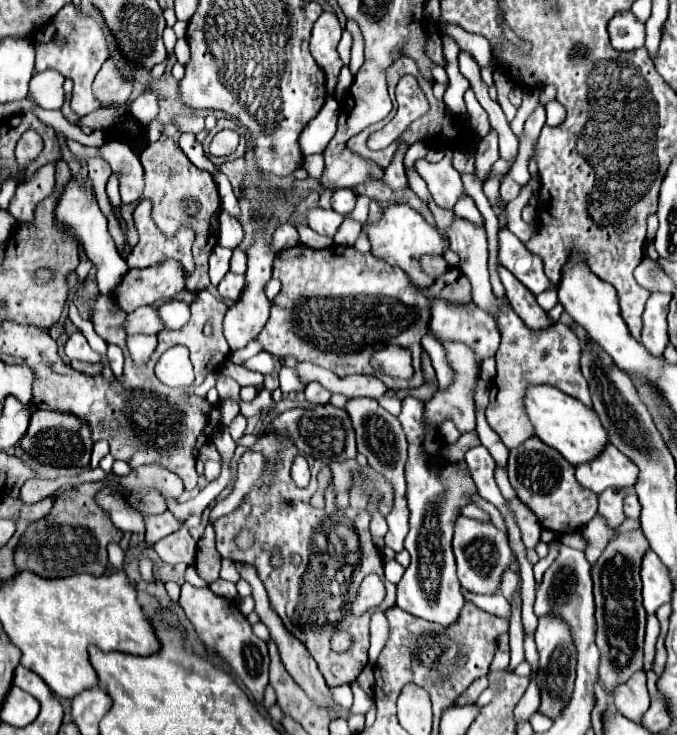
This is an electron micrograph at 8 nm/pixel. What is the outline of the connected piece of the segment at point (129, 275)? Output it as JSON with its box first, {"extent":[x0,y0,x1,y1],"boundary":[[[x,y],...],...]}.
{"extent":[114,260,184,314],"boundary":[[[166,260],[158,266],[128,270],[122,282],[114,288],[118,310],[130,314],[140,306],[168,300],[184,288],[184,270],[180,262]]]}

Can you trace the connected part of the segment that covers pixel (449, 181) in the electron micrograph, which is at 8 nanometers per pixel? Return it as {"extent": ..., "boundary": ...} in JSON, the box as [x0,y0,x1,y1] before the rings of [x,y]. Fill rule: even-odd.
{"extent":[416,147,466,208],"boundary":[[[446,147],[444,160],[436,162],[436,164],[432,164],[428,160],[418,160],[416,162],[418,174],[426,180],[434,202],[442,208],[454,208],[458,198],[466,196],[460,174],[450,164],[450,156],[453,152],[453,148]]]}

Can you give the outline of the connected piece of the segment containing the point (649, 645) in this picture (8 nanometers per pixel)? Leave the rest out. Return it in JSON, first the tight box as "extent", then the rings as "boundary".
{"extent":[644,614,660,670],"boundary":[[[655,614],[647,616],[645,640],[644,640],[644,670],[652,670],[652,662],[655,657],[656,641],[660,633],[660,624]]]}

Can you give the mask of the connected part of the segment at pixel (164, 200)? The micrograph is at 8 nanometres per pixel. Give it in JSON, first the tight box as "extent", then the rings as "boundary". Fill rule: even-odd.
{"extent":[140,136,220,292],"boundary":[[[160,136],[158,142],[146,146],[146,150],[140,152],[140,162],[144,166],[144,194],[140,200],[152,200],[152,220],[166,236],[174,236],[182,226],[190,226],[194,230],[194,264],[196,272],[186,276],[186,288],[192,292],[198,292],[206,286],[210,286],[208,280],[208,256],[212,248],[218,242],[218,210],[220,210],[220,196],[214,178],[206,172],[196,168],[186,154],[174,144],[172,138]],[[172,174],[172,178],[168,176]]]}

